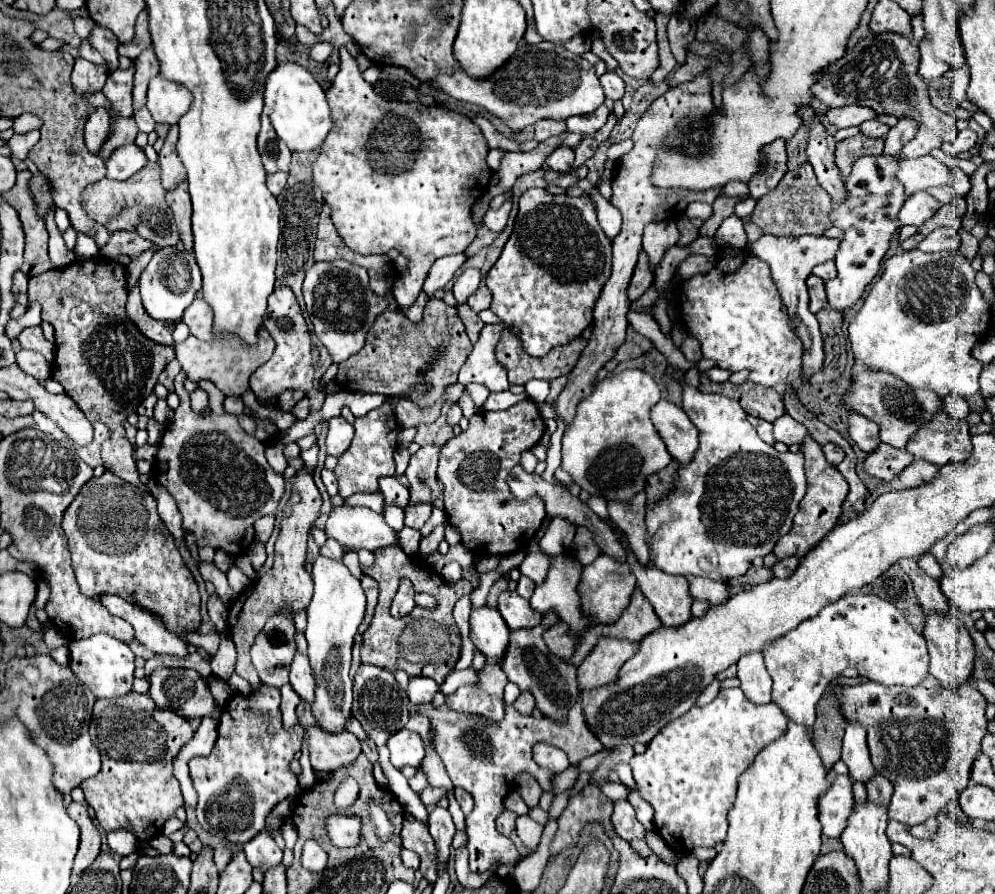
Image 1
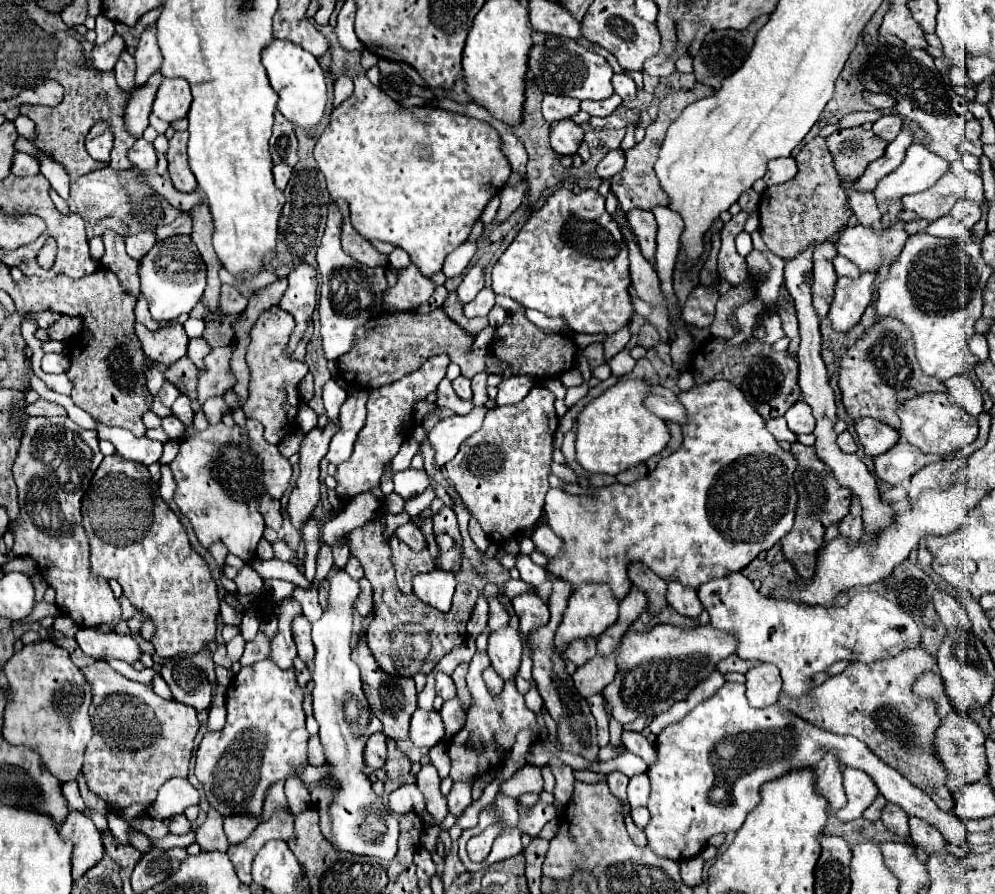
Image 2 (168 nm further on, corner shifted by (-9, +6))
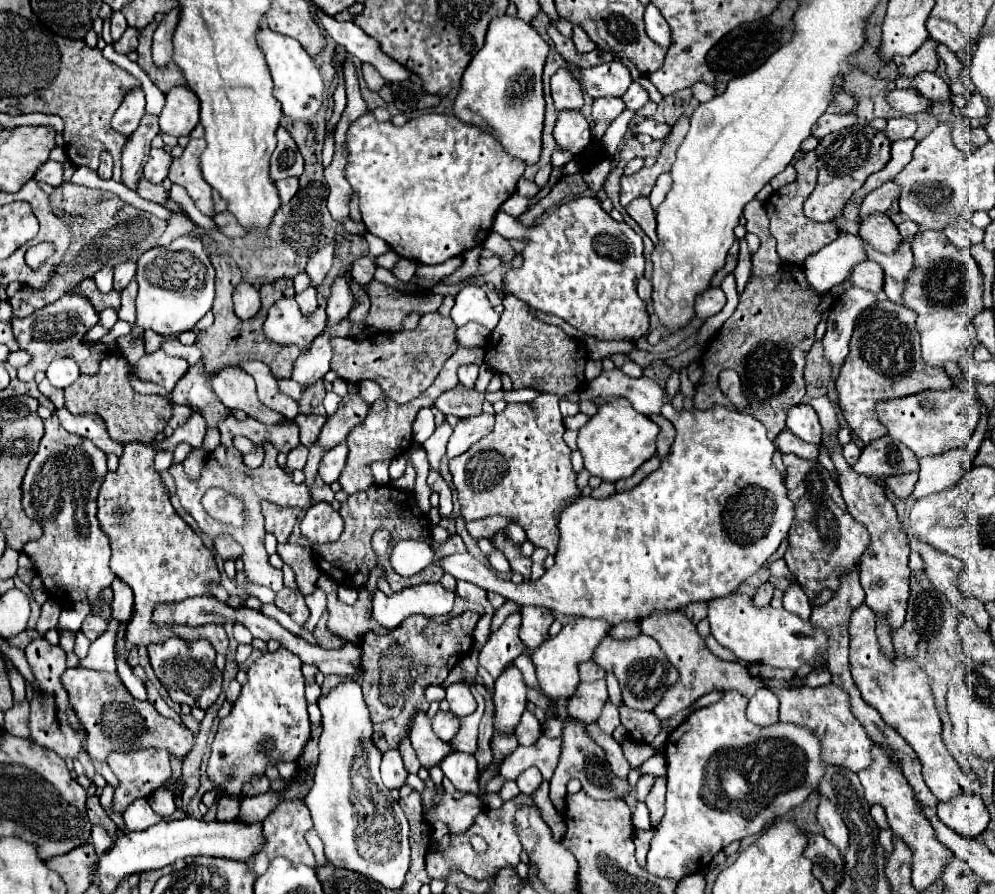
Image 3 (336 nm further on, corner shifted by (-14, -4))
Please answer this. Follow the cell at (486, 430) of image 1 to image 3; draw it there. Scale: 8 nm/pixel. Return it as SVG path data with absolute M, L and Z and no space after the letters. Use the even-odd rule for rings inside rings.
M540 394L532 402L524 404L508 404L504 412L496 414L494 430L476 442L472 448L468 448L462 456L450 460L450 472L454 478L454 486L458 490L458 500L462 508L462 516L466 518L488 518L494 514L500 514L514 524L522 526L528 540L534 546L546 548L550 554L556 554L558 546L558 528L554 514L558 506L566 500L574 500L578 496L578 488L574 484L576 472L570 464L570 448L564 444L564 422L562 414L558 410L558 396L554 394Z

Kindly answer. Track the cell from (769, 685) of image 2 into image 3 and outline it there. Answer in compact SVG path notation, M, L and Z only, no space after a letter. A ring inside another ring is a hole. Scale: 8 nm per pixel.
M760 688L748 702L748 718L758 726L778 722L778 696L770 688Z

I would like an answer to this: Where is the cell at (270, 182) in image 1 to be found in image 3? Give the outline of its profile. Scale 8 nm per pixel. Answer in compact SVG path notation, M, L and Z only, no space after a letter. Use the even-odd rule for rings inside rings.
M298 178L278 180L278 182L276 182L276 188L278 188L278 194L280 194L282 204L288 204L290 198L292 198L292 196L296 194L296 190L298 190Z

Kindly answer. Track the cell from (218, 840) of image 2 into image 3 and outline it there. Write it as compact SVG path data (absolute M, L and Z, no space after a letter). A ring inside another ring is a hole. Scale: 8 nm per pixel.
M222 796L216 802L216 808L218 808L216 820L218 822L234 822L238 816L238 806L240 806L238 796Z

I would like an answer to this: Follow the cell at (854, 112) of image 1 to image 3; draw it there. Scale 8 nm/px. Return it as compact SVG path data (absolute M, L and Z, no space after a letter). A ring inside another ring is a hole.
M906 88L906 90L890 90L886 94L886 100L890 104L890 108L902 112L902 114L920 114L928 108L928 102L926 98L922 98L916 90L912 88Z

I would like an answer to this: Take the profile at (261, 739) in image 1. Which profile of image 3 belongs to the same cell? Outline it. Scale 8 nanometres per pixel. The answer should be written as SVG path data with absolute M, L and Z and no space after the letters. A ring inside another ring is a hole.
M278 648L276 652L266 652L248 668L248 680L232 712L220 720L212 742L206 774L218 794L242 796L242 786L254 776L264 776L266 770L278 766L278 762L296 762L302 756L310 740L310 720L300 666L298 656L286 648Z

